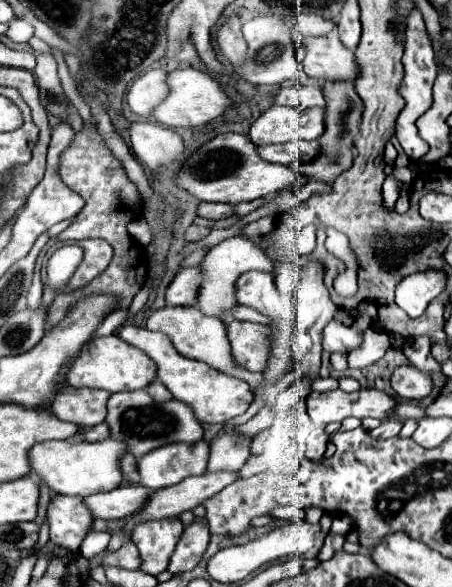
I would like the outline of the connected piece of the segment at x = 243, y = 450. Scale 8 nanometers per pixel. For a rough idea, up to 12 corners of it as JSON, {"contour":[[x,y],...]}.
{"contour":[[226,429],[212,443],[208,471],[240,471],[250,439]]}

